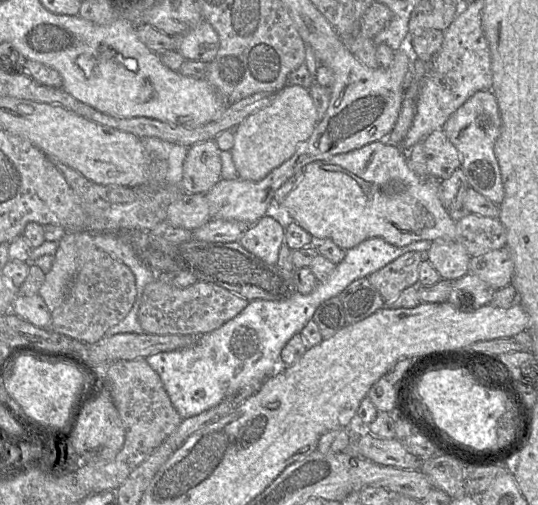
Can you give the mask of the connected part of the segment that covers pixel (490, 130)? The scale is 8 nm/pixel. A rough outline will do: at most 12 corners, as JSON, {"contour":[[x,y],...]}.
{"contour":[[491,90],[476,92],[448,118],[469,186],[504,199],[494,153],[500,111]]}

